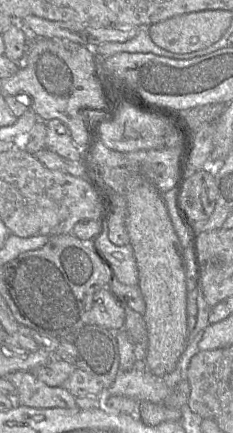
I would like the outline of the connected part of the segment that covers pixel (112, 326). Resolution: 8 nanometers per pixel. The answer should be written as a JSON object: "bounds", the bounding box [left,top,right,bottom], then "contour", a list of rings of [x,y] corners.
{"bounds":[90,288,125,331],"contour":[[[106,288],[93,296],[90,324],[99,325],[110,331],[122,330],[125,326],[125,311],[118,298]]]}

